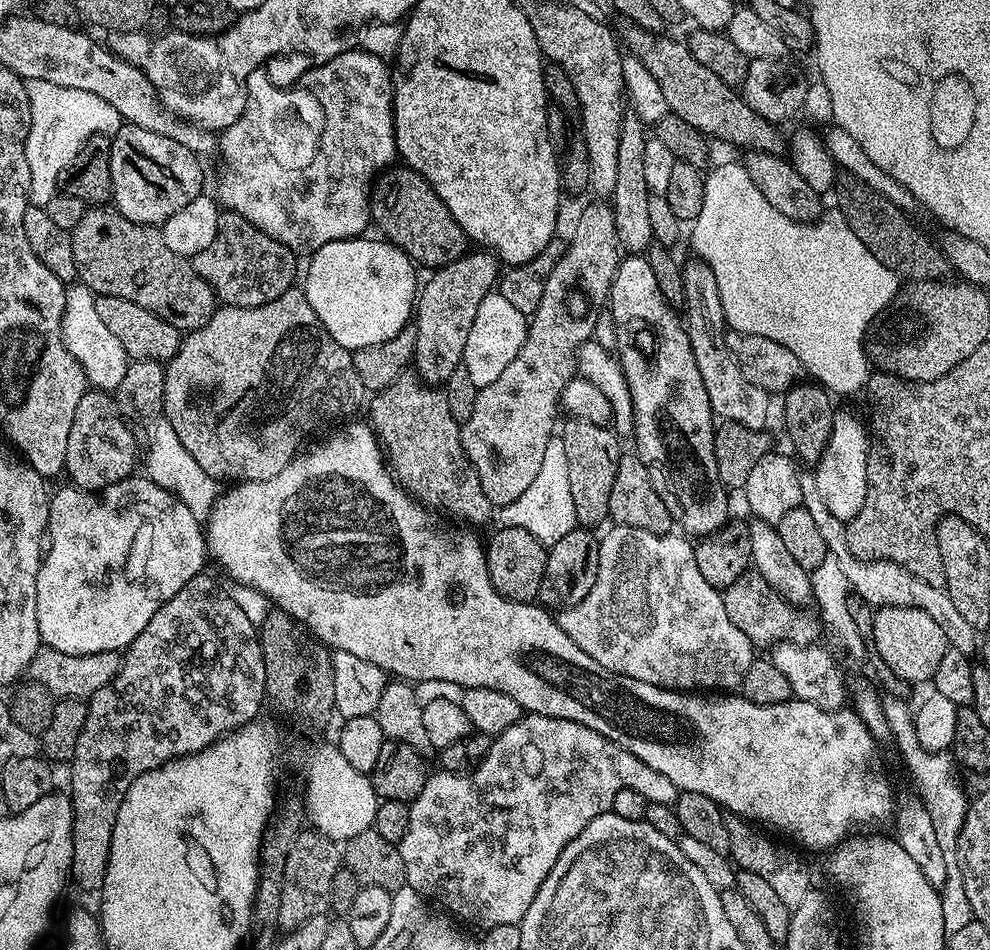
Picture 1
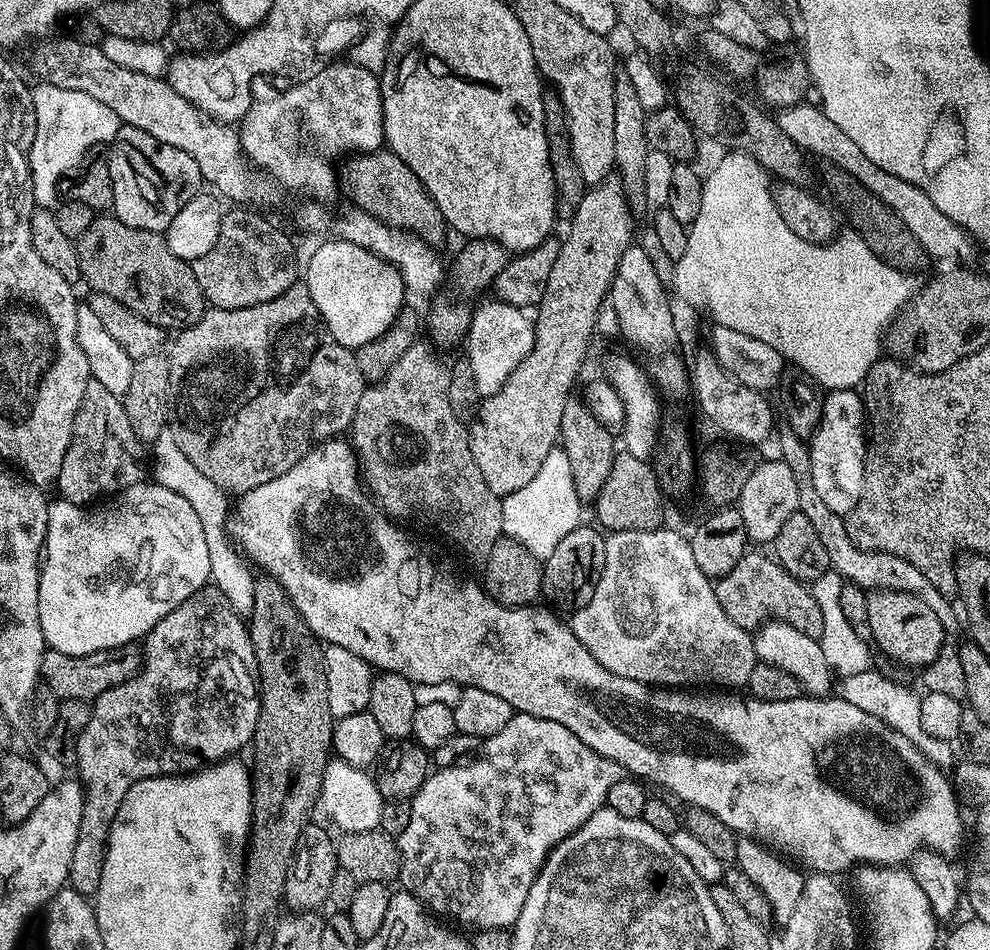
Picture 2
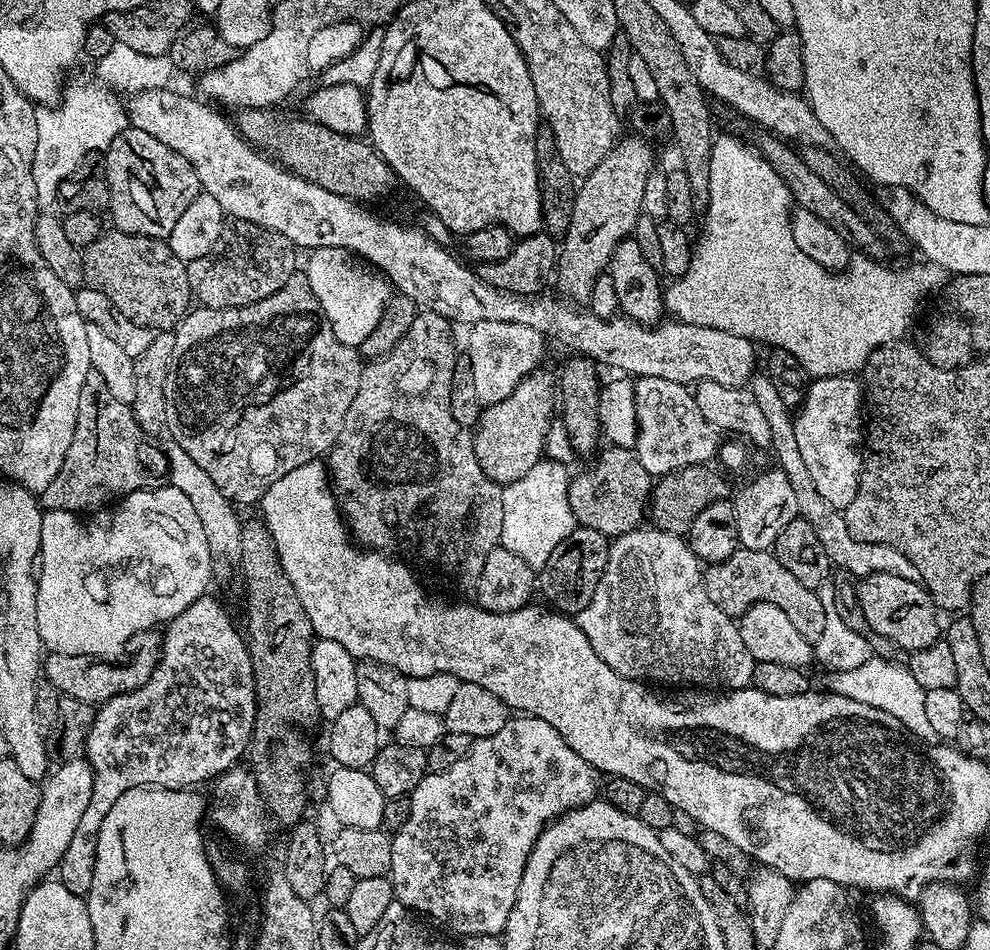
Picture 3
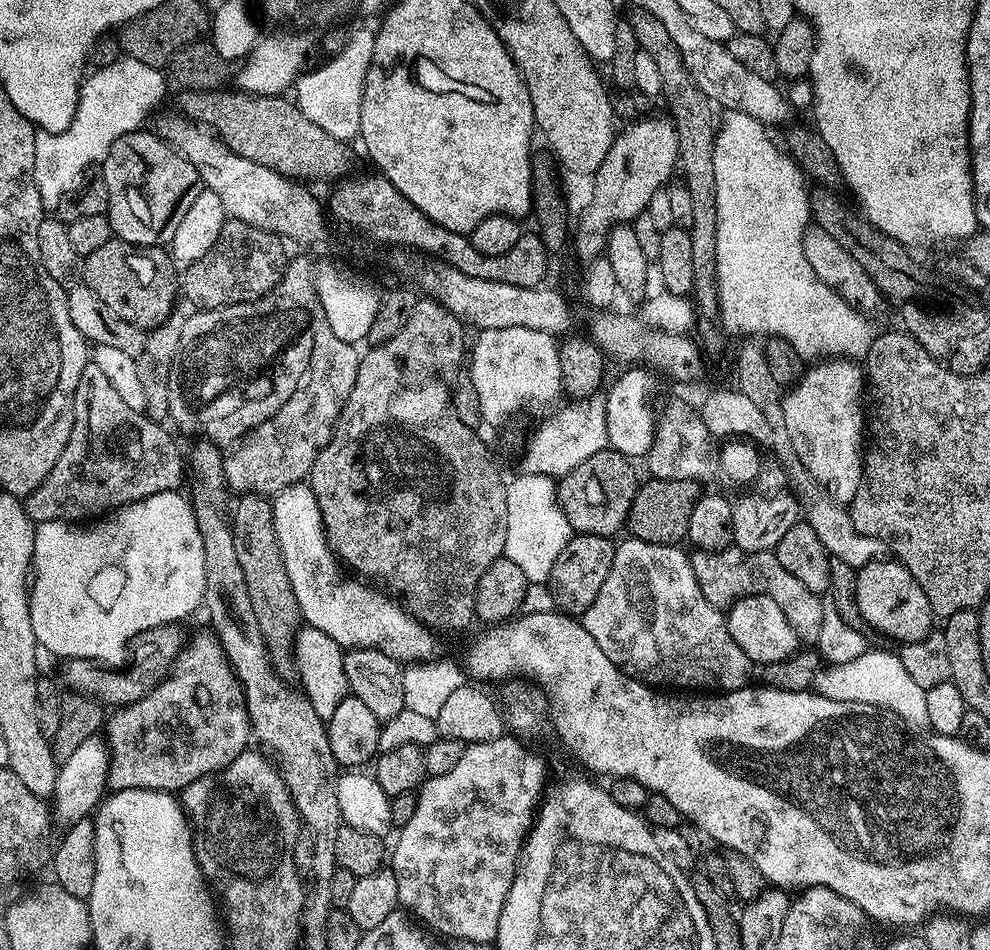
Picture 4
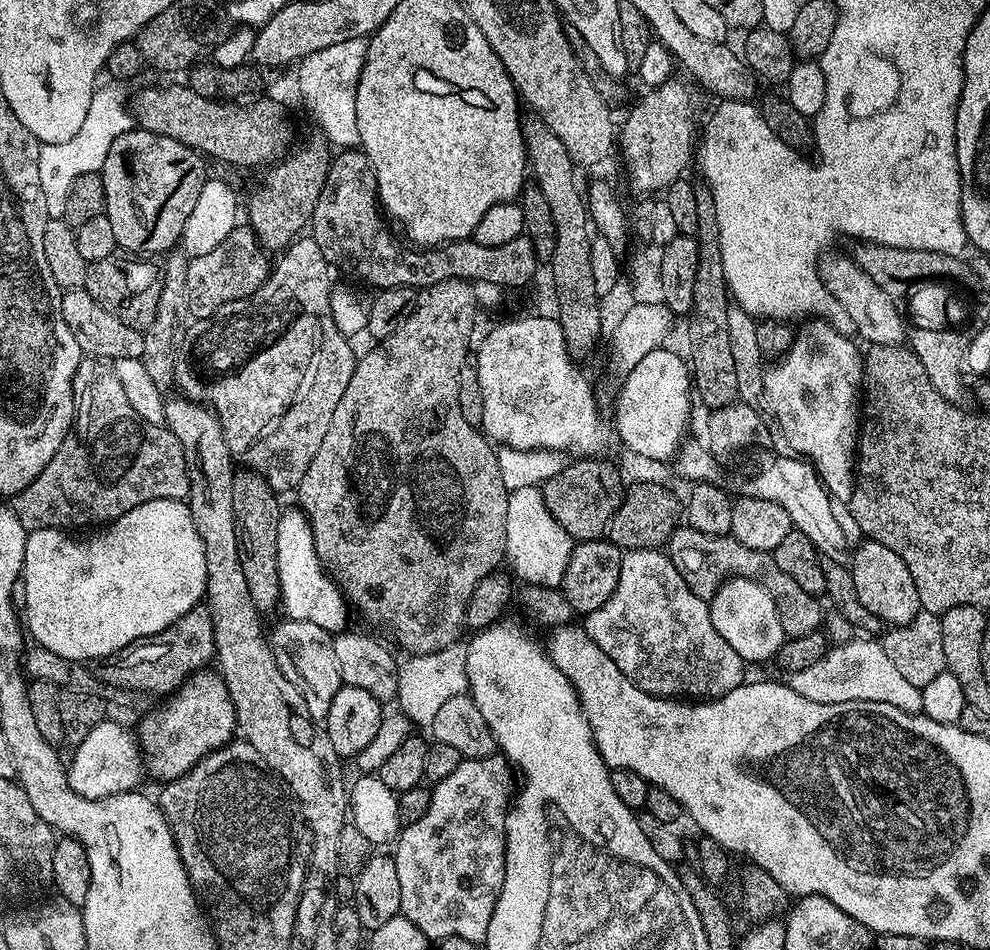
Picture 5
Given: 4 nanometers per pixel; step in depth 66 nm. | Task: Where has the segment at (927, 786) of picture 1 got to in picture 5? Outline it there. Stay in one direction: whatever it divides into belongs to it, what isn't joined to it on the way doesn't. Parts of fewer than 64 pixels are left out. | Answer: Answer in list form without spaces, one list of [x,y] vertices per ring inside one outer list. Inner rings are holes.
[[[853,638],[844,643],[829,647],[828,653],[814,666],[806,670],[791,673],[792,689],[802,698],[810,698],[810,702],[854,702],[869,700],[870,702],[886,702],[890,706],[898,706],[898,710],[922,713],[922,694],[918,686],[913,686],[895,666],[890,663],[883,643],[876,638]]]

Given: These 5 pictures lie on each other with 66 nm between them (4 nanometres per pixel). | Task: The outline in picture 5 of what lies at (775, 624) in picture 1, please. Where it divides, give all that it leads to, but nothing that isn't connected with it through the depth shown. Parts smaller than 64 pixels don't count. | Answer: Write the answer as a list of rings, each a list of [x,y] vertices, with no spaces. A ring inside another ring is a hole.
[[[677,526],[672,531],[666,551],[682,574],[686,586],[690,586],[690,590],[694,590],[694,594],[698,594],[698,598],[711,601],[713,591],[719,588],[725,580],[733,576],[741,576],[747,580],[758,582],[766,590],[766,594],[770,594],[770,598],[774,598],[774,606],[780,615],[785,637],[810,634],[821,627],[821,601],[815,596],[806,594],[806,590],[802,590],[802,586],[798,586],[798,582],[794,582],[794,578],[782,574],[782,570],[778,570],[771,552],[742,546],[742,542],[735,540],[731,534],[711,536],[687,526]]]

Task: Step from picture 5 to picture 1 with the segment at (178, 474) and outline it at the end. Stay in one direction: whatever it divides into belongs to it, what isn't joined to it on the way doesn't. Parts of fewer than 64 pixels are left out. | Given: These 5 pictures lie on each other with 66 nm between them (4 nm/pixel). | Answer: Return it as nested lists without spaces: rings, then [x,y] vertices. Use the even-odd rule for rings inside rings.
[[[85,391],[74,422],[70,422],[70,442],[66,442],[64,472],[75,487],[85,492],[98,493],[103,488],[122,482],[137,471],[136,440],[132,437],[129,421],[116,410],[116,401],[107,392]]]

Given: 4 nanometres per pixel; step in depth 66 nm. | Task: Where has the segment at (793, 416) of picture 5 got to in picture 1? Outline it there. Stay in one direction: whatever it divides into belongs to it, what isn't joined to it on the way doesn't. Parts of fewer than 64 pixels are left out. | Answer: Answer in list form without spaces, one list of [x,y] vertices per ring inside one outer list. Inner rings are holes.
[[[837,411],[834,426],[830,430],[830,442],[822,454],[820,463],[815,467],[814,475],[818,494],[826,502],[826,510],[834,518],[842,521],[853,520],[866,502],[866,458],[868,457],[868,438],[870,432],[852,412]]]

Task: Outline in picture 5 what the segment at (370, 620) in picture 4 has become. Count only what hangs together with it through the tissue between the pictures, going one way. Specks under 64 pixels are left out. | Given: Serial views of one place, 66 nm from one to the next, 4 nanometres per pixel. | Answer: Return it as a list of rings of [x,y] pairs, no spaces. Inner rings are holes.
[[[299,510],[281,511],[278,522],[278,578],[280,599],[285,605],[292,604],[291,615],[298,620],[314,622],[329,634],[339,634],[349,627],[350,605],[344,599],[339,586],[324,571],[314,550],[314,538],[308,518]]]

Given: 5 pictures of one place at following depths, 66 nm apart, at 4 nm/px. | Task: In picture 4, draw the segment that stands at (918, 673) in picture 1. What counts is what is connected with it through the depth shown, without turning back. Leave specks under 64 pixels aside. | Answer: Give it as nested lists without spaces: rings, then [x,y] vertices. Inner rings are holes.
[[[895,558],[875,560],[857,571],[856,600],[866,622],[889,641],[900,640],[901,645],[906,645],[921,640],[933,631],[930,598],[926,598],[914,574],[910,574],[910,570],[906,570],[906,566]]]

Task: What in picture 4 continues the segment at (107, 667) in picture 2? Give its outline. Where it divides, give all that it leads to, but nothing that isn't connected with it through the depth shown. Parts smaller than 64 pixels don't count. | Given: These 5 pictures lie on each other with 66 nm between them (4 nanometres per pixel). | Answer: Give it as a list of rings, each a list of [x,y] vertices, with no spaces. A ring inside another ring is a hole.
[[[179,623],[163,624],[138,634],[131,642],[130,651],[123,666],[105,666],[86,658],[64,660],[61,663],[59,679],[68,692],[89,696],[90,699],[99,700],[105,706],[123,706],[138,702],[146,698],[150,690],[154,690],[168,679],[177,658],[184,651],[186,639],[184,640],[184,632],[180,628],[183,627]]]

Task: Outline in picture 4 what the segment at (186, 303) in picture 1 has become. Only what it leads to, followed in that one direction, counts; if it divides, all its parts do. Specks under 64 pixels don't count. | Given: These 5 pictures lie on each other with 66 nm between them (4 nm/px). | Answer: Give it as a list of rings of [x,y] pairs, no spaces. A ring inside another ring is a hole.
[[[113,238],[94,254],[83,257],[82,280],[118,318],[145,330],[156,328],[173,315],[172,303],[178,300],[178,268],[164,250],[149,250]]]

